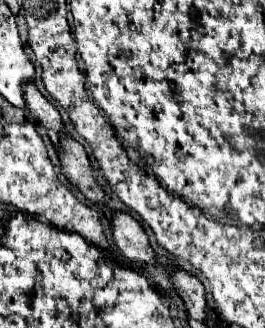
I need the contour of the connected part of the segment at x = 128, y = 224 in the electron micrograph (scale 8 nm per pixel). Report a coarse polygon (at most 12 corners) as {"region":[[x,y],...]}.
{"region":[[114,214],[114,242],[128,260],[156,264],[146,232]]}

